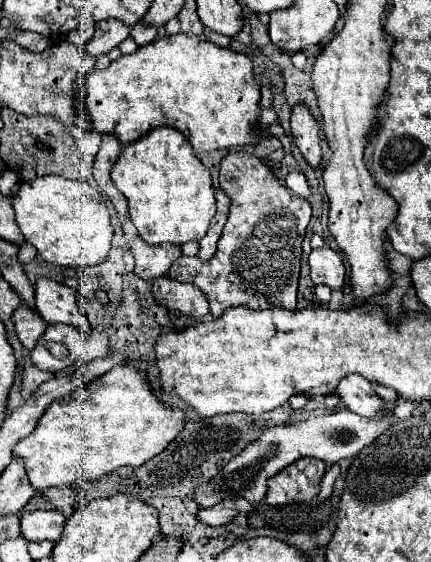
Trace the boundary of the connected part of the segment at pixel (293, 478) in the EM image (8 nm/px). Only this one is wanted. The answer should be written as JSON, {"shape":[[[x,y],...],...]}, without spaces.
{"shape":[[[303,457],[279,475],[267,481],[269,491],[265,495],[269,505],[287,505],[287,503],[309,503],[319,495],[319,483],[325,475],[325,463],[315,457]]]}

